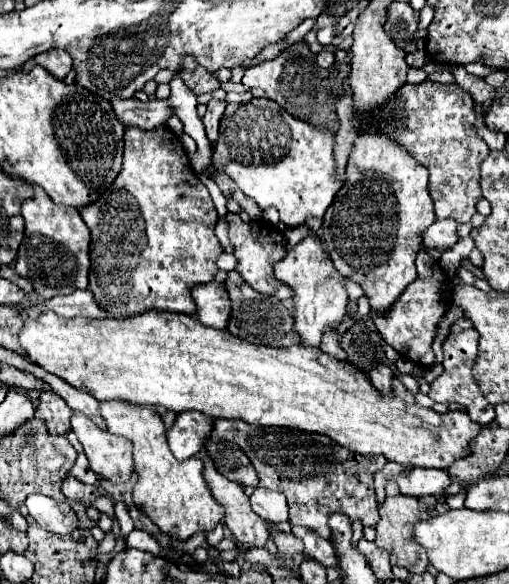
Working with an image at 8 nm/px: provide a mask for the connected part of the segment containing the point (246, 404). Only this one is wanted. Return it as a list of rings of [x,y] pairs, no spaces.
[[[149,309],[131,319],[63,319],[55,311],[41,311],[39,317],[25,319],[19,331],[21,349],[33,363],[63,381],[89,391],[97,401],[121,399],[139,405],[159,405],[175,413],[201,411],[213,419],[241,419],[249,425],[289,427],[329,435],[333,441],[361,455],[383,455],[389,461],[417,467],[445,469],[453,461],[469,455],[469,441],[481,431],[465,411],[445,415],[421,405],[405,405],[397,395],[383,397],[369,377],[353,371],[349,363],[325,355],[317,347],[265,347],[253,345],[229,331],[203,325],[195,315]]]

